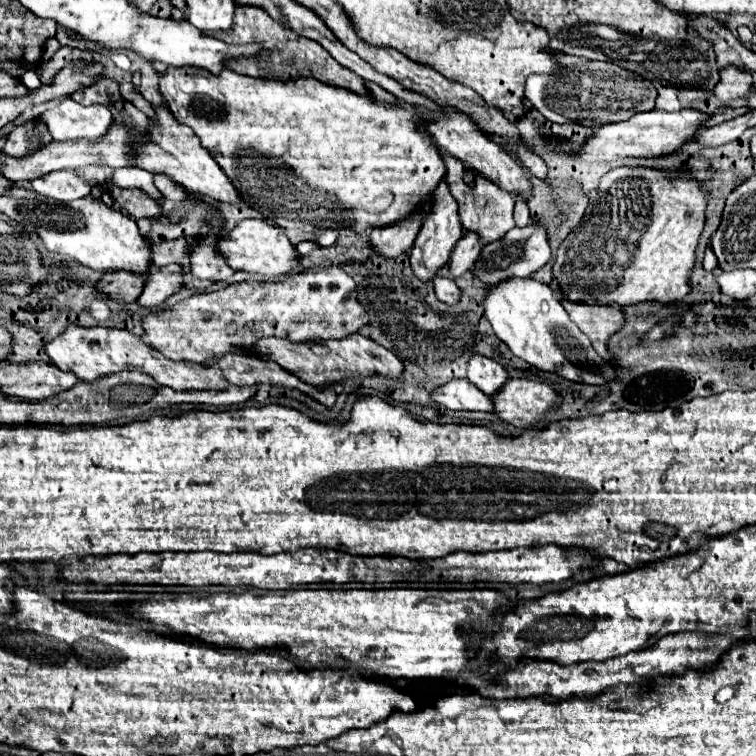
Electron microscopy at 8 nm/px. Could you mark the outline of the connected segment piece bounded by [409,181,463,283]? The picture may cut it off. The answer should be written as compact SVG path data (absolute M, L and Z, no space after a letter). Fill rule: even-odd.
M443 181L437 191L435 191L435 199L433 199L433 207L431 211L427 213L425 221L419 229L419 235L415 239L415 245L409 253L409 259L411 259L411 269L413 269L413 275L417 279L421 279L423 283L431 281L437 271L449 263L449 257L451 257L451 251L455 247L455 243L459 241L459 237L463 237L463 229L461 229L461 223L459 223L459 213L457 213L457 201L453 199L453 195L449 193L449 187L447 183Z

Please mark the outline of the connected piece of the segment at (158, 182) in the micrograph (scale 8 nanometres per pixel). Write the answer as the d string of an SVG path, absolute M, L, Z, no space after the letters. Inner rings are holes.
M155 175L155 187L163 193L165 199L171 199L173 203L181 203L187 199L185 191L175 181L171 181L167 175Z

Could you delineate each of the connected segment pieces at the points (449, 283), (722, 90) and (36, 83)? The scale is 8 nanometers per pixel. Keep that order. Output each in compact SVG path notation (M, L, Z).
M439 277L439 285L435 285L435 295L439 301L443 301L447 305L455 305L461 299L461 289L455 285L453 279Z
M727 67L721 71L721 81L715 85L713 93L719 101L735 101L751 91L751 75L737 67Z
M35 69L25 71L25 73L21 75L21 83L23 83L29 91L33 91L33 89L39 89L39 87L41 87L41 81L39 81L39 77L37 77L37 71L35 71Z

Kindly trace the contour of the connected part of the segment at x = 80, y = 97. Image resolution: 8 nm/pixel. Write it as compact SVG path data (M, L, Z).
M101 79L99 83L73 93L71 98L81 105L99 103L99 105L107 105L109 109L123 107L123 101L119 95L119 85L113 79Z

